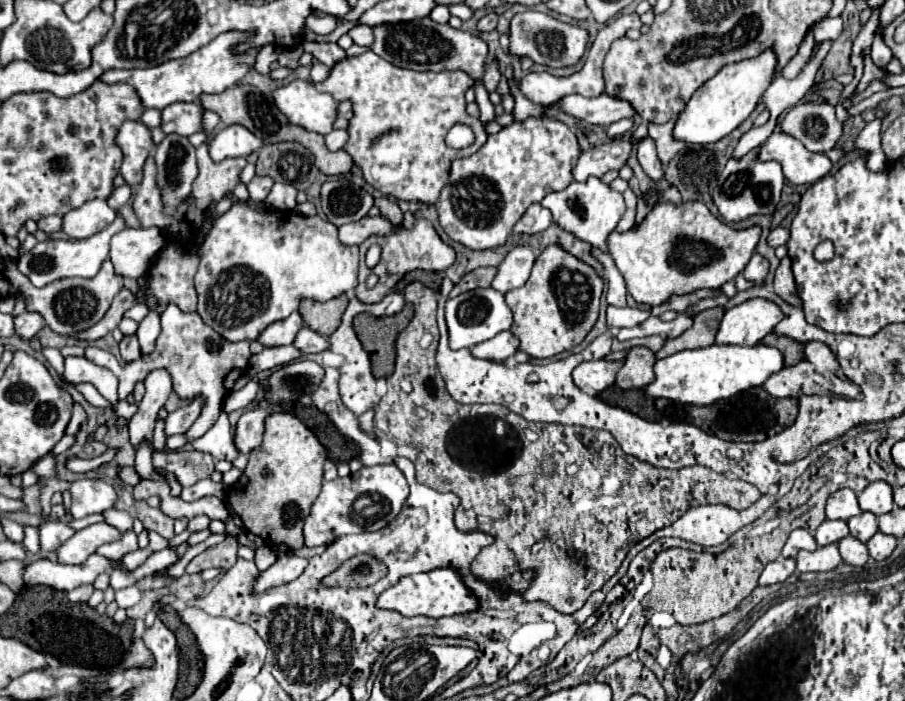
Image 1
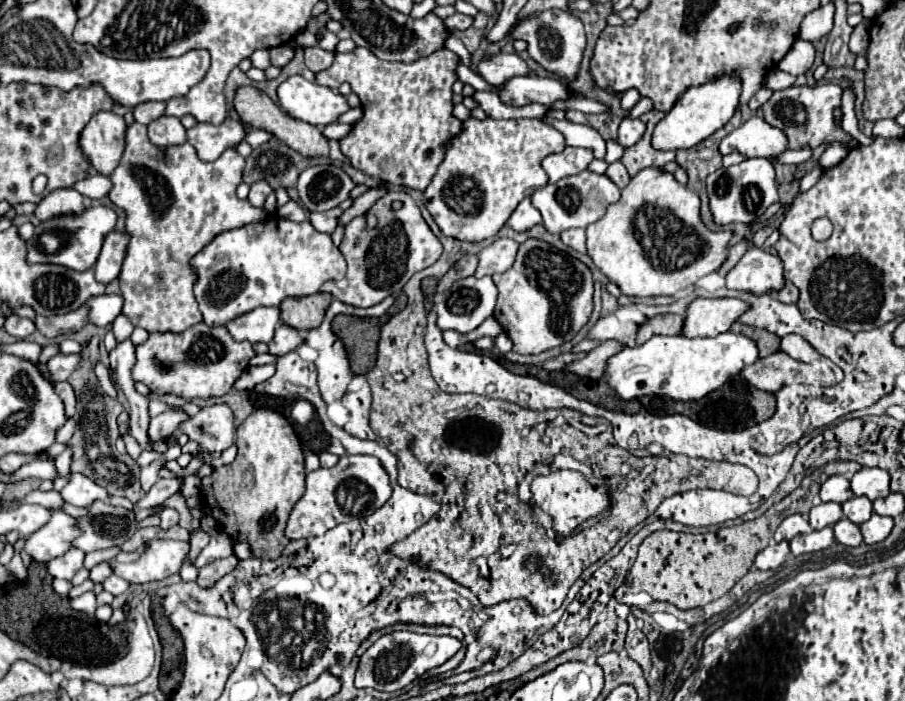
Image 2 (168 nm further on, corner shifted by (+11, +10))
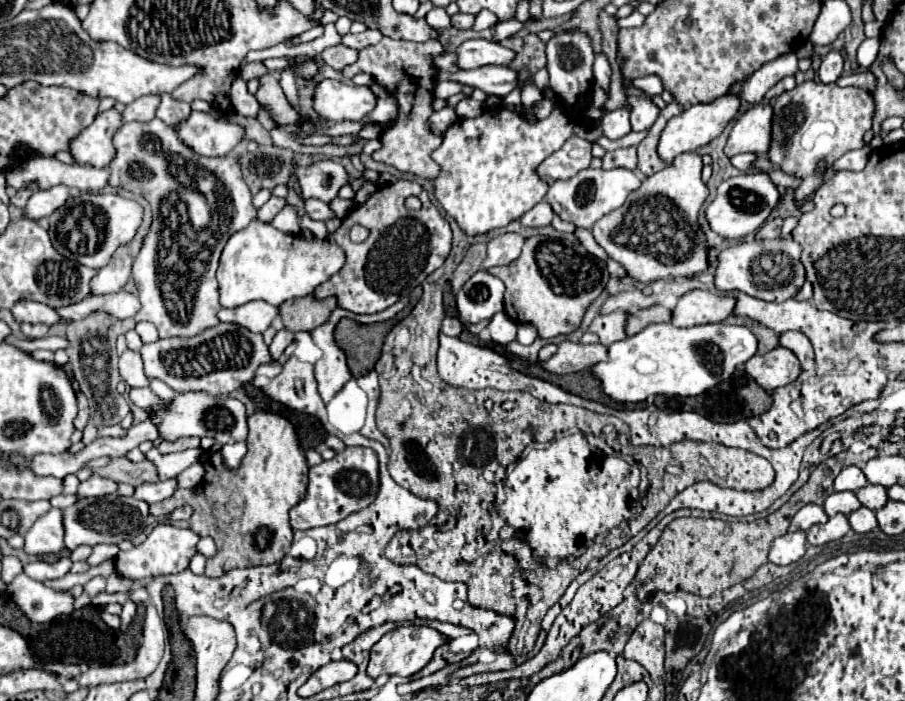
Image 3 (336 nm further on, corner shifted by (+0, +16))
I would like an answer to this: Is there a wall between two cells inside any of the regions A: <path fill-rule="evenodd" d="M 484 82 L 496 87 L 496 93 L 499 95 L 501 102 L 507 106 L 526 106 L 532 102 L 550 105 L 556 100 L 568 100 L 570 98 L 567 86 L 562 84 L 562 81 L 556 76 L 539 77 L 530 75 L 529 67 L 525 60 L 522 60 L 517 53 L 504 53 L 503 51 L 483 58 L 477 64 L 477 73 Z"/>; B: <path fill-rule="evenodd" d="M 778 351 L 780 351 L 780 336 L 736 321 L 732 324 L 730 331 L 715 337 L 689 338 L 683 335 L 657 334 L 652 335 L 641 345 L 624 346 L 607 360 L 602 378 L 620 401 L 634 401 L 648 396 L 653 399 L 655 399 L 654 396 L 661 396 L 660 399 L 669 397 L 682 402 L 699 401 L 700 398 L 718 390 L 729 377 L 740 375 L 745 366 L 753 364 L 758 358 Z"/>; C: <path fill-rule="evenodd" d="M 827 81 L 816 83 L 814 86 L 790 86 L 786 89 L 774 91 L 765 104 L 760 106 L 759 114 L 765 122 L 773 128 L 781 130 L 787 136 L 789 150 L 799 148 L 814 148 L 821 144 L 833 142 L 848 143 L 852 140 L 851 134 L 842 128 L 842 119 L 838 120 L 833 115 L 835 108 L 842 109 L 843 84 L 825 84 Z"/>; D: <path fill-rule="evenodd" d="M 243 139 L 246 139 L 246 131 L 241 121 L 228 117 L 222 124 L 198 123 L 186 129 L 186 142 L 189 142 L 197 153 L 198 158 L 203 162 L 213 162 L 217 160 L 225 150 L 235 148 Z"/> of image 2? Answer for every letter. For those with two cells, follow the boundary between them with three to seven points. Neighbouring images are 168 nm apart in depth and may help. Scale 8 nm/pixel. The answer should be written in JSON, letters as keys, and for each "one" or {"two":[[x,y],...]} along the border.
{"A":{"two":[[529,75],[514,75],[496,87]]},"B":{"two":[[729,331],[746,335],[756,345],[758,357]]},"C":"one","D":"one"}

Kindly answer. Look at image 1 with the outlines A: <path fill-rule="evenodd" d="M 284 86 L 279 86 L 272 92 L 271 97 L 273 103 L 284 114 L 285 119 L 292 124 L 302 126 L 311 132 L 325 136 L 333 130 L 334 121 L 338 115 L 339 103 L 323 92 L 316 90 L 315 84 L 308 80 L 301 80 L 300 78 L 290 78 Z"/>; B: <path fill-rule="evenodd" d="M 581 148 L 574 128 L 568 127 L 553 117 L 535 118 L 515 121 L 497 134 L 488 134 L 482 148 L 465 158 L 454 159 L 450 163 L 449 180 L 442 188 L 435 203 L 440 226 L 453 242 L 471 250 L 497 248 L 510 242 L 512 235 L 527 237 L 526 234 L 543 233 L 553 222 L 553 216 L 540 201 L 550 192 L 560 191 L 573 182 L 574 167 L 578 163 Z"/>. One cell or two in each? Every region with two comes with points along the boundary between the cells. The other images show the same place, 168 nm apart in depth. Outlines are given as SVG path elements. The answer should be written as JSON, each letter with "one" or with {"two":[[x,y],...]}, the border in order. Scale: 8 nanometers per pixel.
{"A":"one","B":{"two":[[539,203],[532,203],[521,214],[511,229],[512,234]]}}

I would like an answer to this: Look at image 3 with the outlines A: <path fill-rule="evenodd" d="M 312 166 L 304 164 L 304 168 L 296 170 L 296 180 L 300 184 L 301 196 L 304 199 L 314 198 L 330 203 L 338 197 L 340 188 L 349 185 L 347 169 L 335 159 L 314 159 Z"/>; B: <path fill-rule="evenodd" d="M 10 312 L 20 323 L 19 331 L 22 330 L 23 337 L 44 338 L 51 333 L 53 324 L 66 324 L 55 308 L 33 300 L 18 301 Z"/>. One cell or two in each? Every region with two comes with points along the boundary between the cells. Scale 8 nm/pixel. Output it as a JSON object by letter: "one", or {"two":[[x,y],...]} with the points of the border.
{"A":"one","B":{"two":[[20,324],[22,322],[41,322],[50,329]]}}

